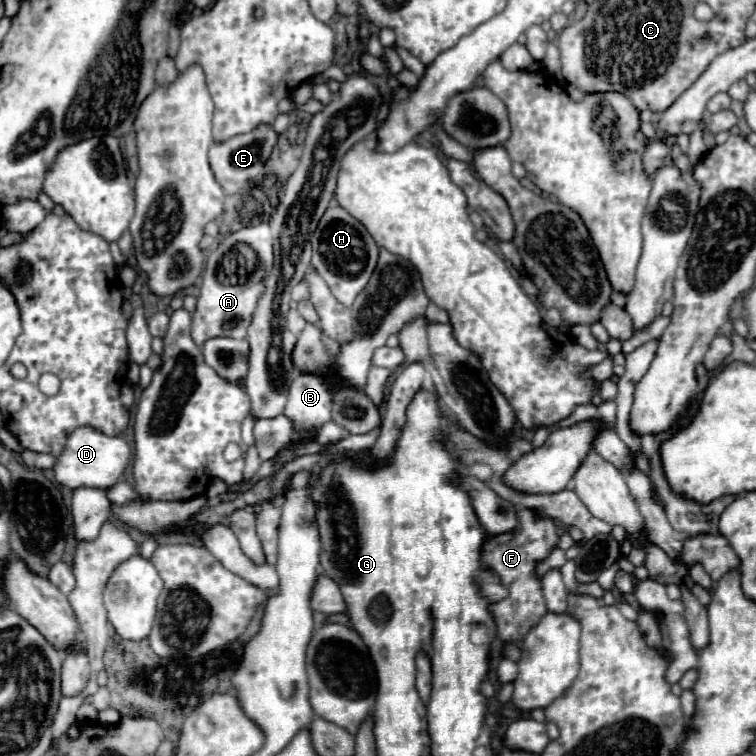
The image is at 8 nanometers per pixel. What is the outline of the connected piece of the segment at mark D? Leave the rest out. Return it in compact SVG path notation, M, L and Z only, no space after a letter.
M78 427L68 435L66 445L62 453L56 457L52 471L54 479L68 489L78 489L82 485L104 489L112 487L122 479L128 461L130 461L130 447L122 437L110 437L94 427Z

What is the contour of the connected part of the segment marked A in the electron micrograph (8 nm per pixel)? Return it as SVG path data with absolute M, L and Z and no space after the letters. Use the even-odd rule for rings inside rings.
M266 223L256 225L256 227L244 227L232 235L228 235L216 251L212 251L208 255L206 261L206 271L202 277L202 287L200 287L200 297L196 303L196 311L192 315L192 339L196 345L204 345L208 339L212 337L232 337L232 339L244 339L246 337L246 329L250 325L256 301L264 289L262 279L268 275L268 271L272 269L272 233L270 227Z

